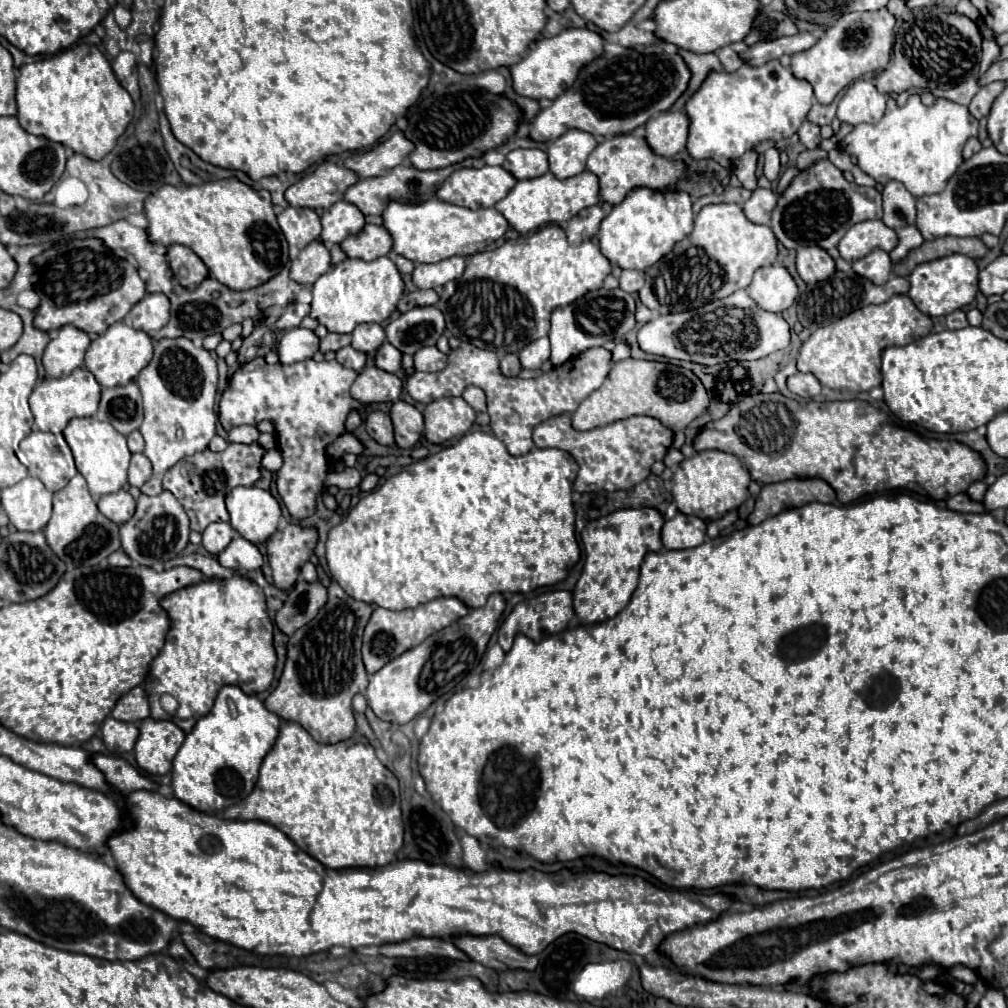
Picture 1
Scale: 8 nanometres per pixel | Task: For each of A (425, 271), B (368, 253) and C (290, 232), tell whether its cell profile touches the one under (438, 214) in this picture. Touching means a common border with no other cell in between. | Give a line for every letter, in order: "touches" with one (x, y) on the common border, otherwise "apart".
A: touches (441, 259)
B: touches (390, 235)
C: apart

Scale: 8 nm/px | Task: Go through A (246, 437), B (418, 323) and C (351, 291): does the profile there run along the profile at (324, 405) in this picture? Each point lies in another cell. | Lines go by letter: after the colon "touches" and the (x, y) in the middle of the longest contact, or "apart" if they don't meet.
A: touches (241, 425)
B: apart
C: apart

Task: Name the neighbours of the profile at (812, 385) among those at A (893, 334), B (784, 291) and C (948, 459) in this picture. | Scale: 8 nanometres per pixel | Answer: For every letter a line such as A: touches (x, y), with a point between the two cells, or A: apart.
A: touches (814, 377)
B: apart
C: touches (810, 399)

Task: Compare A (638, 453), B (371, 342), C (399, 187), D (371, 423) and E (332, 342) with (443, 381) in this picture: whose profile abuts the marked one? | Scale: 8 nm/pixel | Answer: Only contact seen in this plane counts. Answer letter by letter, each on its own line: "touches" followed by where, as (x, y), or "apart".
A: touches (543, 421)
B: apart
C: apart
D: apart
E: apart

